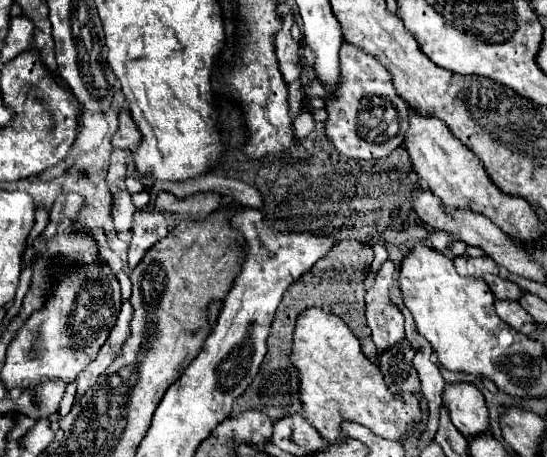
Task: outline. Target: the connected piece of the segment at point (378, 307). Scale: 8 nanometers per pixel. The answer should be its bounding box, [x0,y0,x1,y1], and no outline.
[366,261,404,351]

